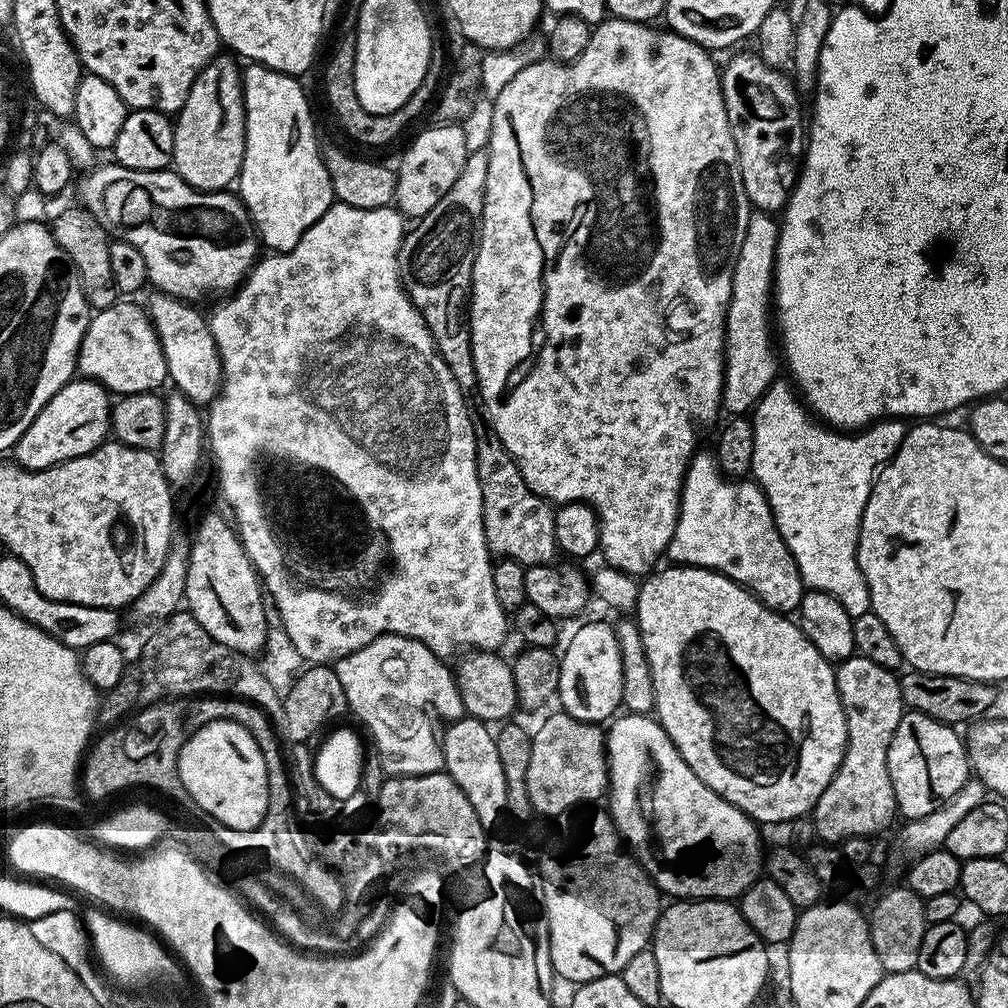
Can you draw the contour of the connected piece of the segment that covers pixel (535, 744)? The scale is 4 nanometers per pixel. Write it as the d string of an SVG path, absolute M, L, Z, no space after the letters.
M556 710L553 716L546 717L540 729L532 732L530 767L526 770L526 791L530 794L533 813L544 818L563 817L581 806L591 805L588 803L599 796L601 799L607 790L605 729L600 724L574 718L563 710Z

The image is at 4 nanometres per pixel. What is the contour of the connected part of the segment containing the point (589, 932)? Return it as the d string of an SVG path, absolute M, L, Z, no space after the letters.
M592 810L577 811L575 814L569 815L567 819L563 821L565 824L557 830L556 837L554 837L555 832L551 837L551 840L553 839L552 845L549 846L548 853L544 856L544 861L541 859L538 864L538 871L542 881L544 916L548 919L548 941L550 942L552 972L555 973L555 975L560 975L564 980L569 980L572 986L579 986L591 980L597 980L606 974L619 974L626 966L626 962L630 962L630 958L634 958L634 954L638 954L638 950L649 947L652 934L656 930L656 920L660 917L662 911L662 903L660 904L662 893L660 889L652 883L652 879L648 877L647 872L645 872L639 863L626 851L625 845L622 843L622 837L612 822L611 815L604 810L601 810L601 812L588 811Z

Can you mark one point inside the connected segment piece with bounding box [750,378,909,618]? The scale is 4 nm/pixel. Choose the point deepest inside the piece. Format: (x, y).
(817, 479)

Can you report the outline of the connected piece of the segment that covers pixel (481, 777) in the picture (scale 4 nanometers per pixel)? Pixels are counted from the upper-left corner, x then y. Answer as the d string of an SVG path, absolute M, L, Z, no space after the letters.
M463 718L451 721L443 729L442 745L444 749L444 769L448 775L458 782L462 794L470 798L470 806L474 806L474 814L478 814L478 822L486 830L505 819L508 811L506 802L506 777L502 774L502 761L498 759L498 746L493 729L483 720Z

